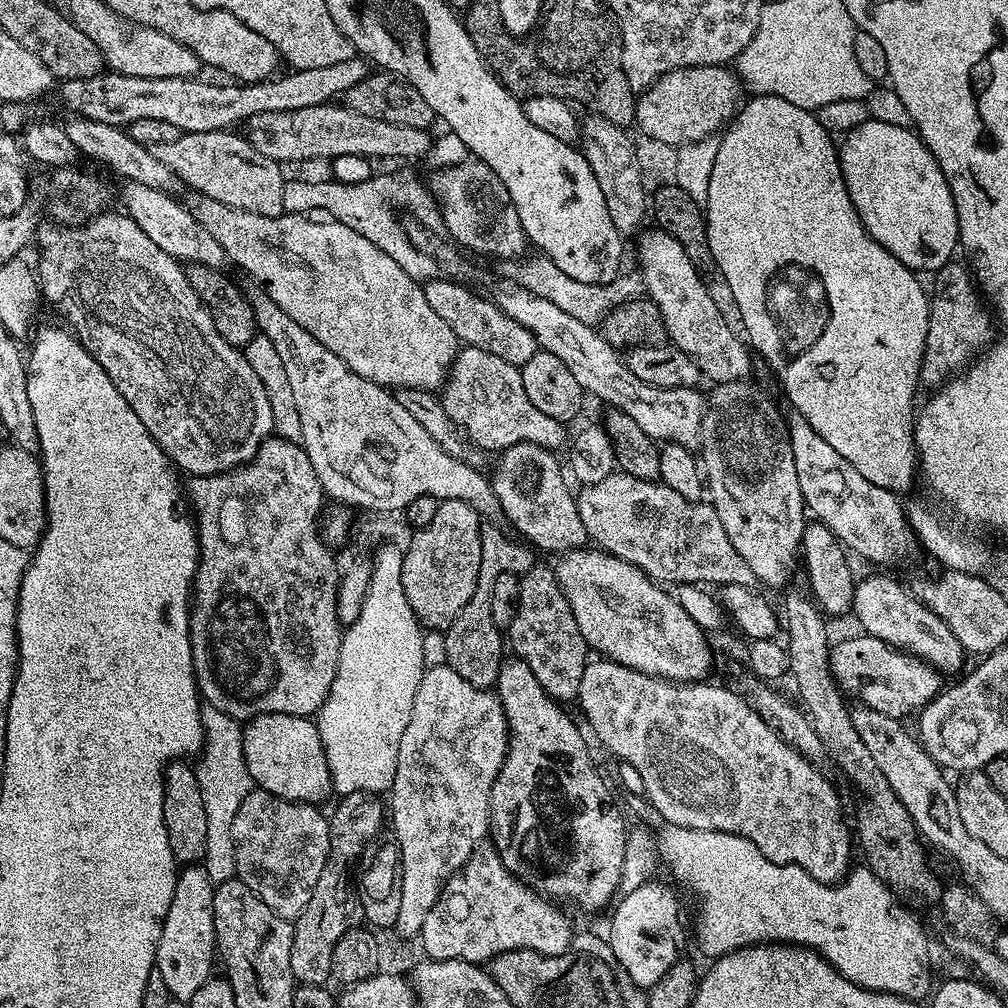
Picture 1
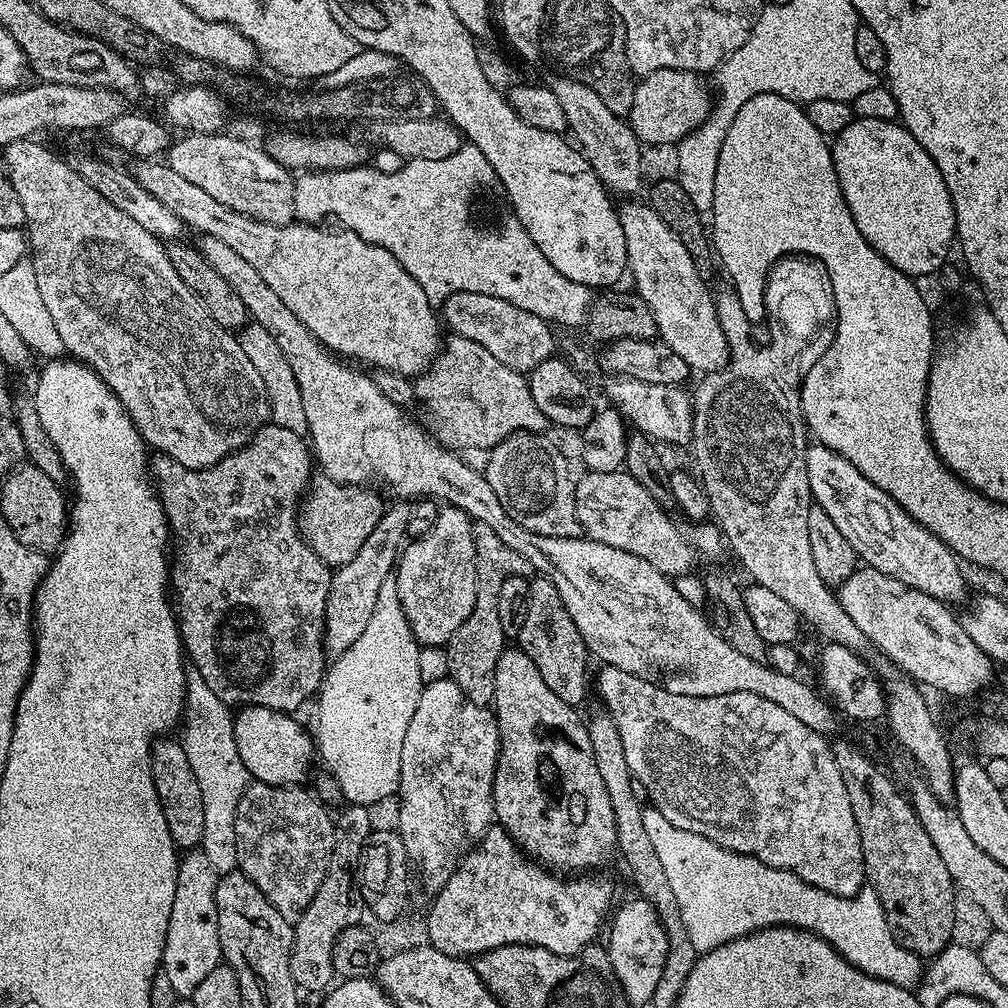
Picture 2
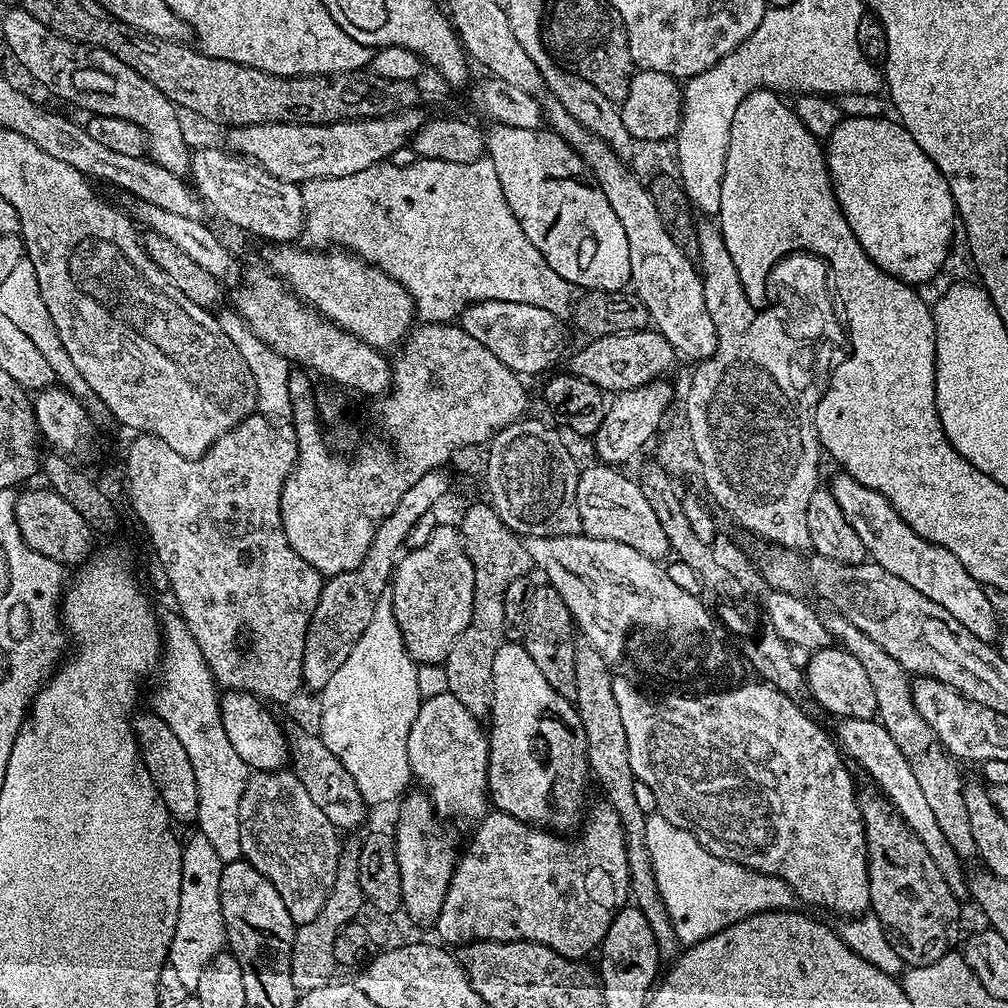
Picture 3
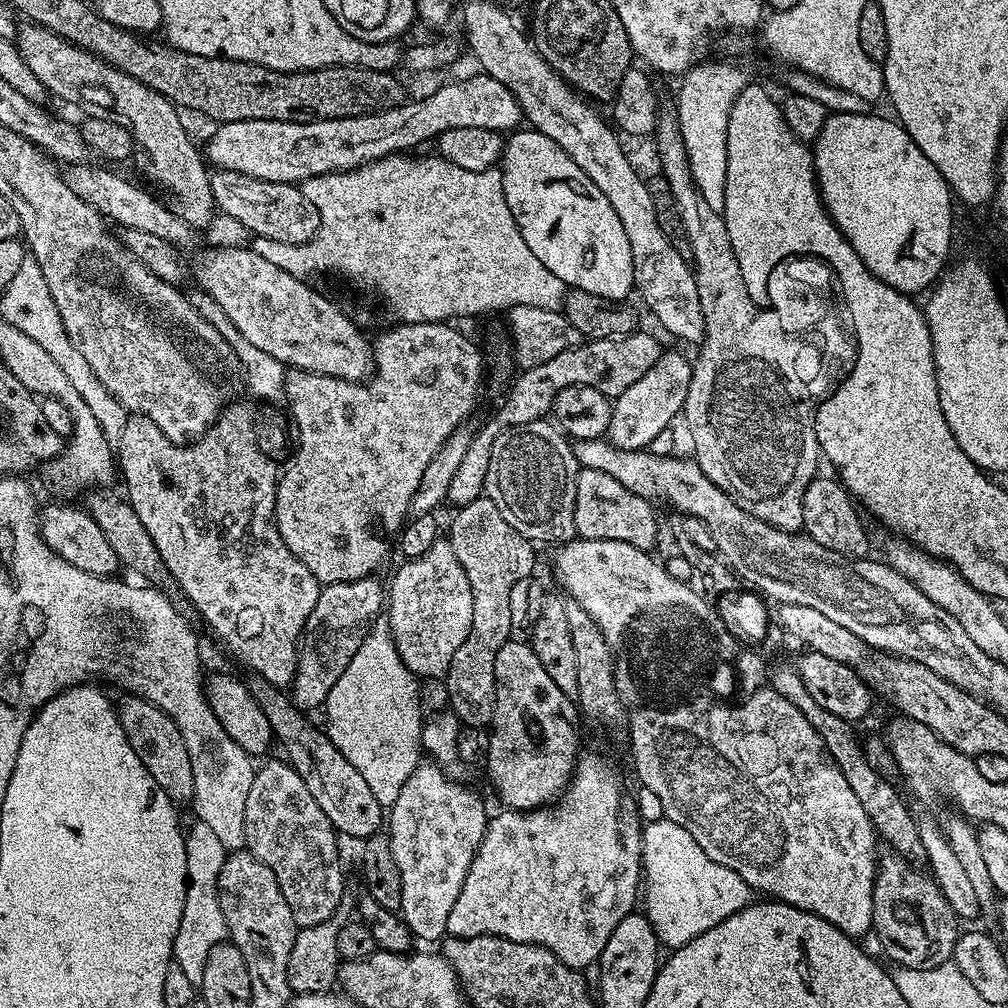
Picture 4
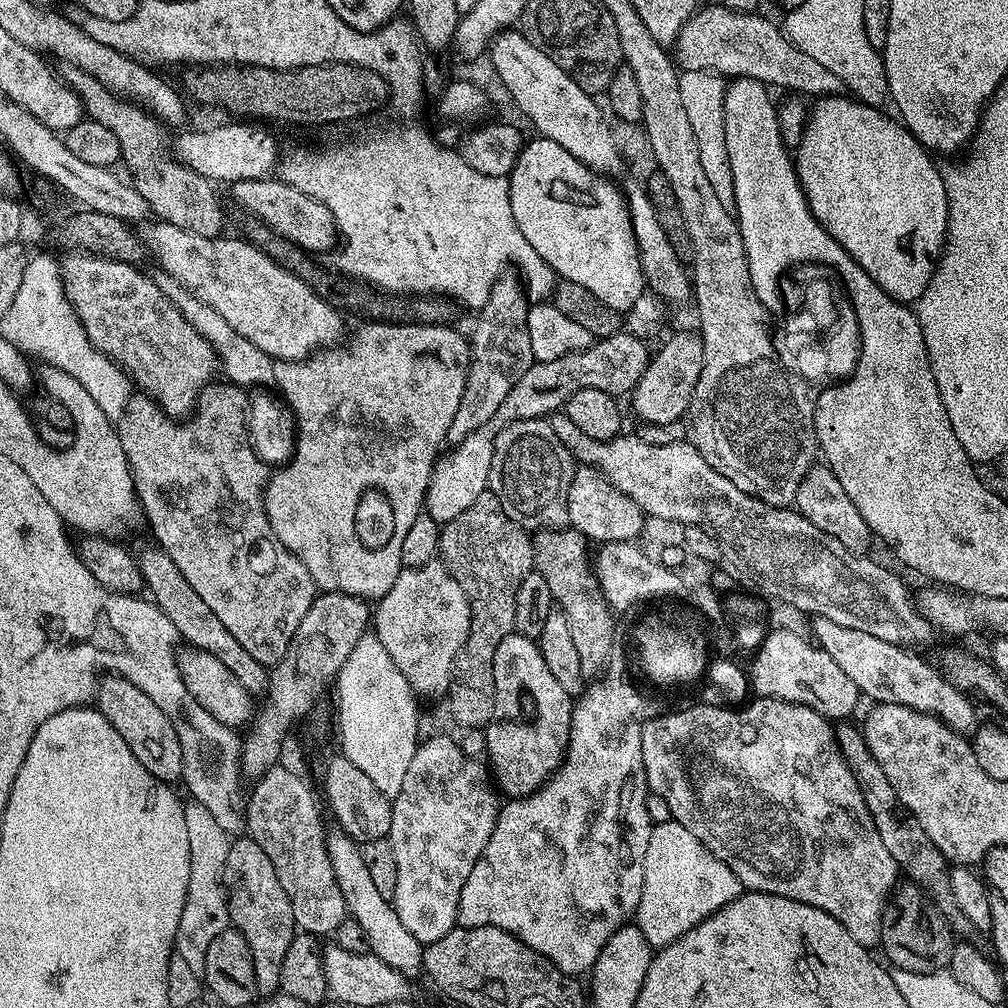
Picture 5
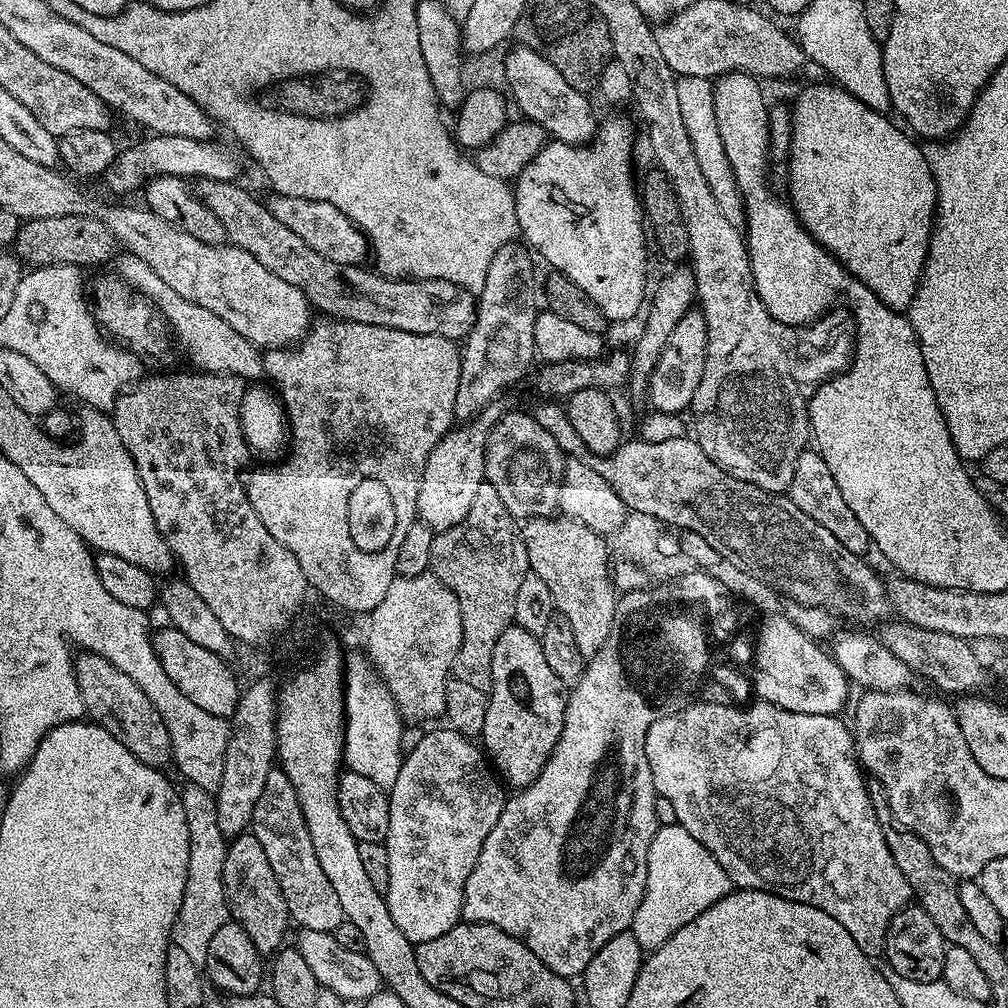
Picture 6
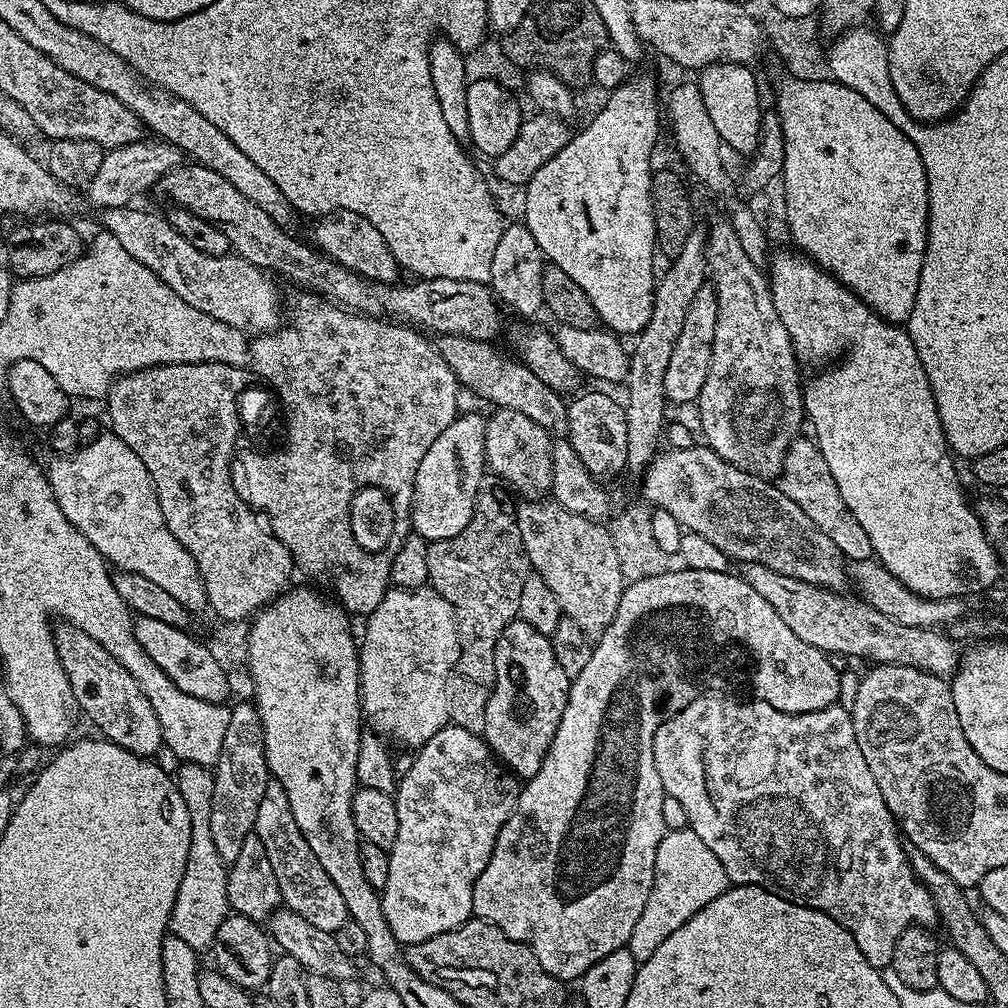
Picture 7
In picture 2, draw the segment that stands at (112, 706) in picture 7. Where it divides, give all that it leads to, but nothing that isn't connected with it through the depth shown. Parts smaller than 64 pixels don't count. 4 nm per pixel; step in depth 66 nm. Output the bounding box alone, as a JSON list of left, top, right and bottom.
[152,738,204,850]

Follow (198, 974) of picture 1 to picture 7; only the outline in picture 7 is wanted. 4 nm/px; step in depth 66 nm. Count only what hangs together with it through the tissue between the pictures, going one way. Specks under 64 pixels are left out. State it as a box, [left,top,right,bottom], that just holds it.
[168,763,230,949]

